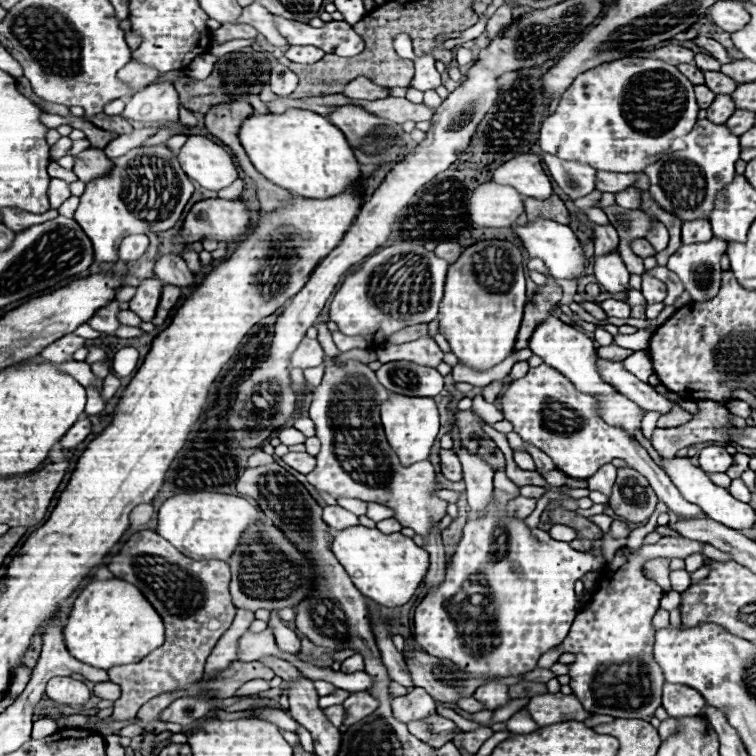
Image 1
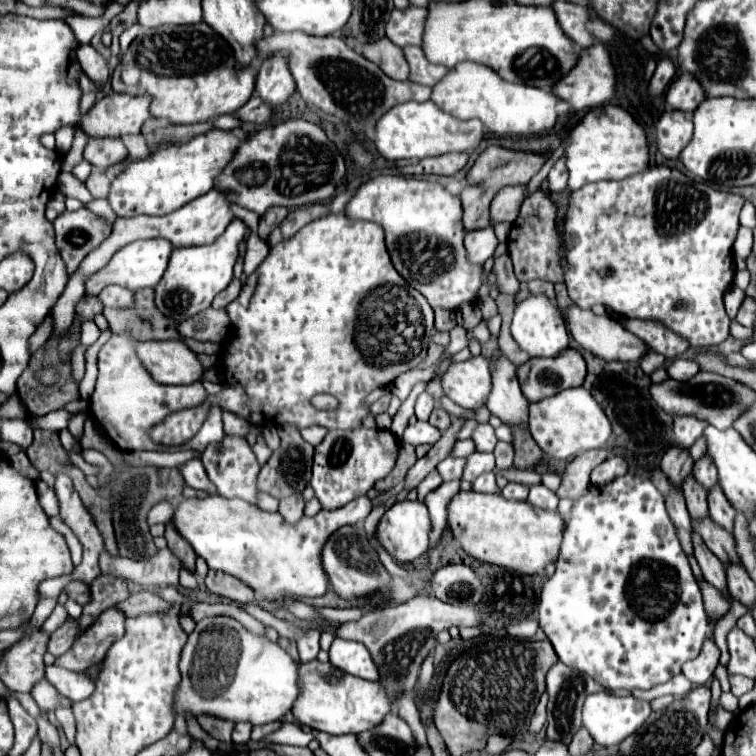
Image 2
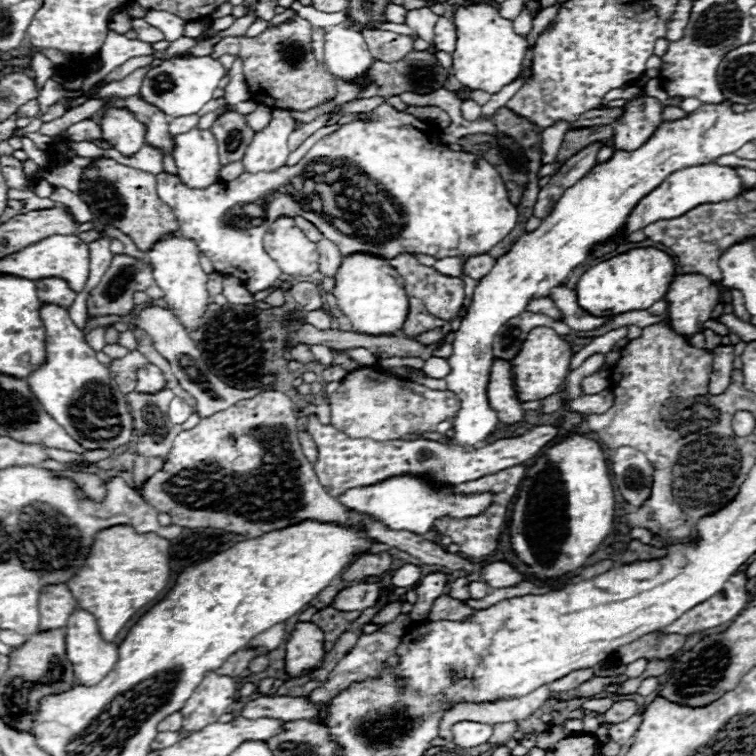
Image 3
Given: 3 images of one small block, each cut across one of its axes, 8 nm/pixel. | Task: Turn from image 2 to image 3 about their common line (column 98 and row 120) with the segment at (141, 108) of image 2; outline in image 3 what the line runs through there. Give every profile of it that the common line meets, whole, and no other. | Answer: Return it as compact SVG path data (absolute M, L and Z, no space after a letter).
M108 106L100 120L102 138L124 156L136 154L144 146L146 128L126 108Z

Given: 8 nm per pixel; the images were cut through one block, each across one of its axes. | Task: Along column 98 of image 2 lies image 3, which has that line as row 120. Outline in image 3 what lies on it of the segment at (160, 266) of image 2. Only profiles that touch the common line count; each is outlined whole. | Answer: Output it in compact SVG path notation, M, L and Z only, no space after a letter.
M274 116L268 124L268 128L260 130L254 134L254 140L250 142L250 148L246 148L246 156L242 158L242 164L244 164L244 170L246 172L270 172L270 170L276 170L280 166L284 166L290 150L288 150L288 136L290 132L294 130L294 120L292 118L280 118L280 116Z

